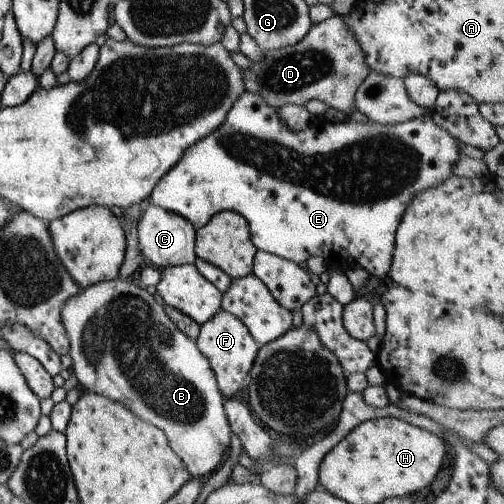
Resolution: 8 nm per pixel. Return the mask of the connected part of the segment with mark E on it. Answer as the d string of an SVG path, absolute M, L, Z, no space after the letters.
M243 92L225 113L223 122L211 133L191 145L189 149L185 149L179 160L157 181L157 184L150 190L149 205L158 206L182 216L194 226L195 230L207 224L208 220L219 211L233 211L247 221L250 241L256 250L280 256L300 266L304 265L307 258L311 258L311 256L319 256L319 258L323 258L325 263L333 259L343 259L343 262L347 261L349 269L352 268L351 266L358 266L366 270L371 277L380 279L387 276L389 272L394 249L394 234L407 203L420 190L435 186L451 175L452 166L460 156L456 140L433 122L428 110L416 119L394 125L382 125L369 120L362 123L347 117L342 121L329 121L324 117L313 117L303 130L296 132L285 128L282 121L280 122L277 118L277 110L267 106L262 97L255 93Z

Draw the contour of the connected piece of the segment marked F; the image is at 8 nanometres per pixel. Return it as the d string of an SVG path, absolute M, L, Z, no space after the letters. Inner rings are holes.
M221 309L200 326L194 343L199 352L207 358L217 388L225 399L233 396L237 390L247 385L248 372L255 360L259 346L248 333L247 327L238 318Z

